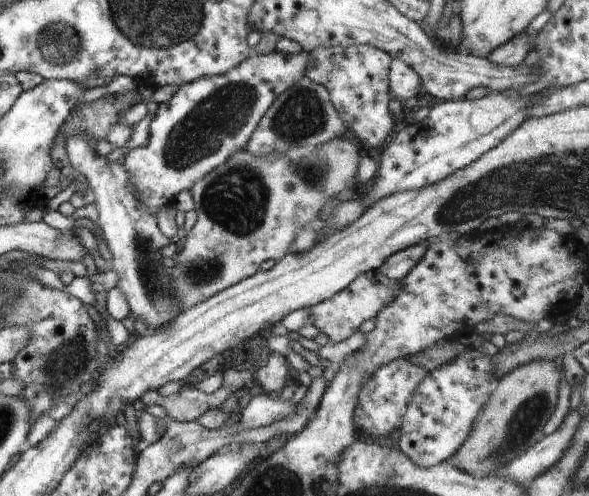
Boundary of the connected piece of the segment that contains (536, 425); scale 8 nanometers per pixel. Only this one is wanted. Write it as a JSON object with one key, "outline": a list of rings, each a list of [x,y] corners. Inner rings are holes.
{"outline":[[[538,360],[519,365],[499,377],[482,407],[482,413],[474,419],[470,435],[454,453],[454,467],[477,478],[494,477],[512,459],[538,443],[544,436],[542,431],[546,421],[556,409],[562,372],[561,366],[553,360]]]}

